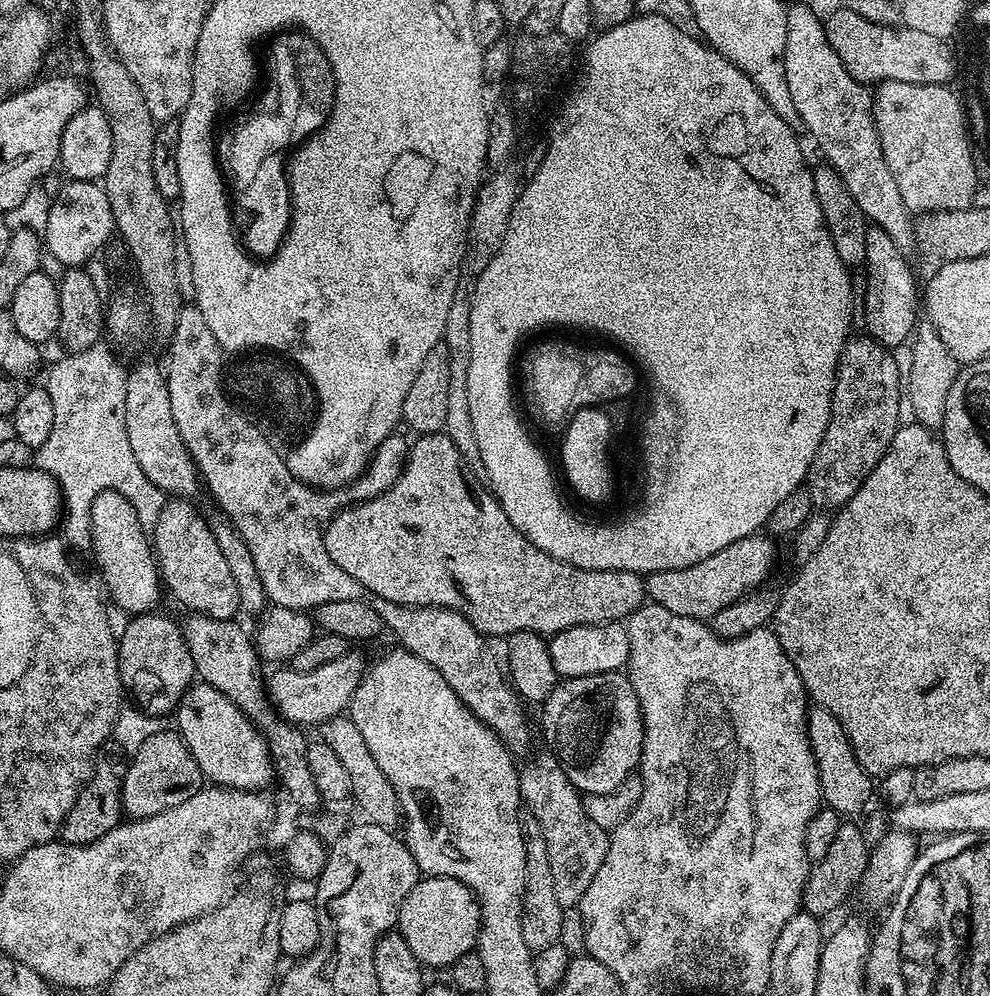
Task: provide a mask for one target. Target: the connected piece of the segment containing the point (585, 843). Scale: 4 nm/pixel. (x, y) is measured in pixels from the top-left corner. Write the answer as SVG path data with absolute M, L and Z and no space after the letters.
M552 784L552 794L548 796L546 804L527 804L526 808L538 822L538 826L542 830L542 838L546 842L546 854L550 858L550 870L554 874L554 895L558 897L561 908L571 910L579 905L590 882L594 882L594 874L598 874L598 866L602 866L608 853L610 836L607 831L603 832L600 829L599 822L592 820L591 814L584 809L583 802L585 803L585 801L582 799L581 793L568 792L568 788L564 788L562 784L558 784L558 786L560 788L554 788L554 784Z

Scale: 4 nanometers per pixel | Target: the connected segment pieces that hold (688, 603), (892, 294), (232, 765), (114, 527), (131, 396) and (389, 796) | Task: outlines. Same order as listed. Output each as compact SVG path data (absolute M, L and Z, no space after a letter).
M753 534L718 550L718 554L710 554L710 558L702 558L702 562L694 566L649 572L646 576L647 599L679 616L711 621L712 617L726 610L726 606L737 604L767 581L764 579L776 564L776 548L772 542L771 535Z
M875 226L869 227L863 271L868 272L868 316L877 320L877 324L870 325L866 332L889 350L896 350L899 344L909 343L914 332L914 321L917 319L918 288L916 292L916 276L908 265L908 259L891 234Z
M203 682L193 683L177 704L174 719L176 719L175 731L190 750L194 762L198 762L200 775L205 781L216 786L240 788L244 792L264 790L271 780L273 783L274 765L265 737L258 731L257 725L244 715L244 711L234 702L230 702L230 698L226 698L226 694Z
M99 492L92 503L92 543L100 576L112 600L127 614L148 614L160 600L162 581L149 533L138 522L134 506L117 492Z
M136 364L127 373L126 386L126 438L130 438L130 450L134 450L134 458L138 458L138 466L142 466L142 474L154 487L172 498L192 498L202 488L200 473L196 471L196 463L182 442L182 434L178 434L178 426L174 422L174 410L170 410L170 390L168 377L156 364Z
M341 714L325 724L319 725L319 739L342 761L342 766L350 774L350 786L352 787L351 799L356 800L358 807L364 811L363 819L370 824L377 824L383 828L395 829L401 823L400 803L394 794L394 786L382 774L378 762L374 762L374 754L370 754L370 746L366 746L366 738L358 731L358 726L347 715Z

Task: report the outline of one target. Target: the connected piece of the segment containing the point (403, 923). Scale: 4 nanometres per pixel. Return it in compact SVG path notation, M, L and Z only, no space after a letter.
M424 876L400 903L398 930L421 965L447 969L462 954L475 949L480 936L480 902L467 886L454 878Z

